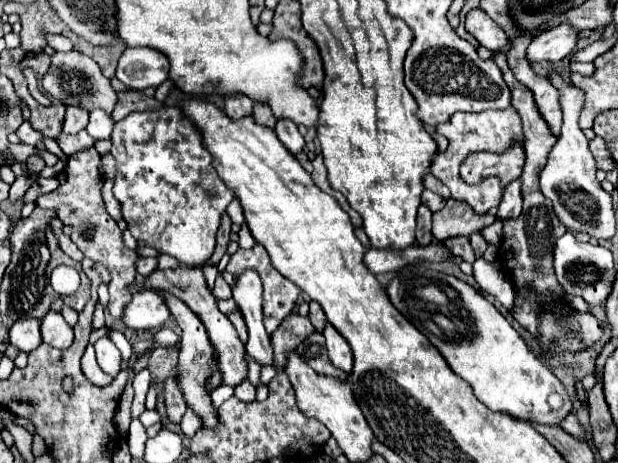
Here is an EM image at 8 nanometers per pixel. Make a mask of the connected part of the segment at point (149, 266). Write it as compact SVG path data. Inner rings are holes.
M141 257L137 259L135 265L137 265L137 273L147 277L157 269L158 263L156 257Z

